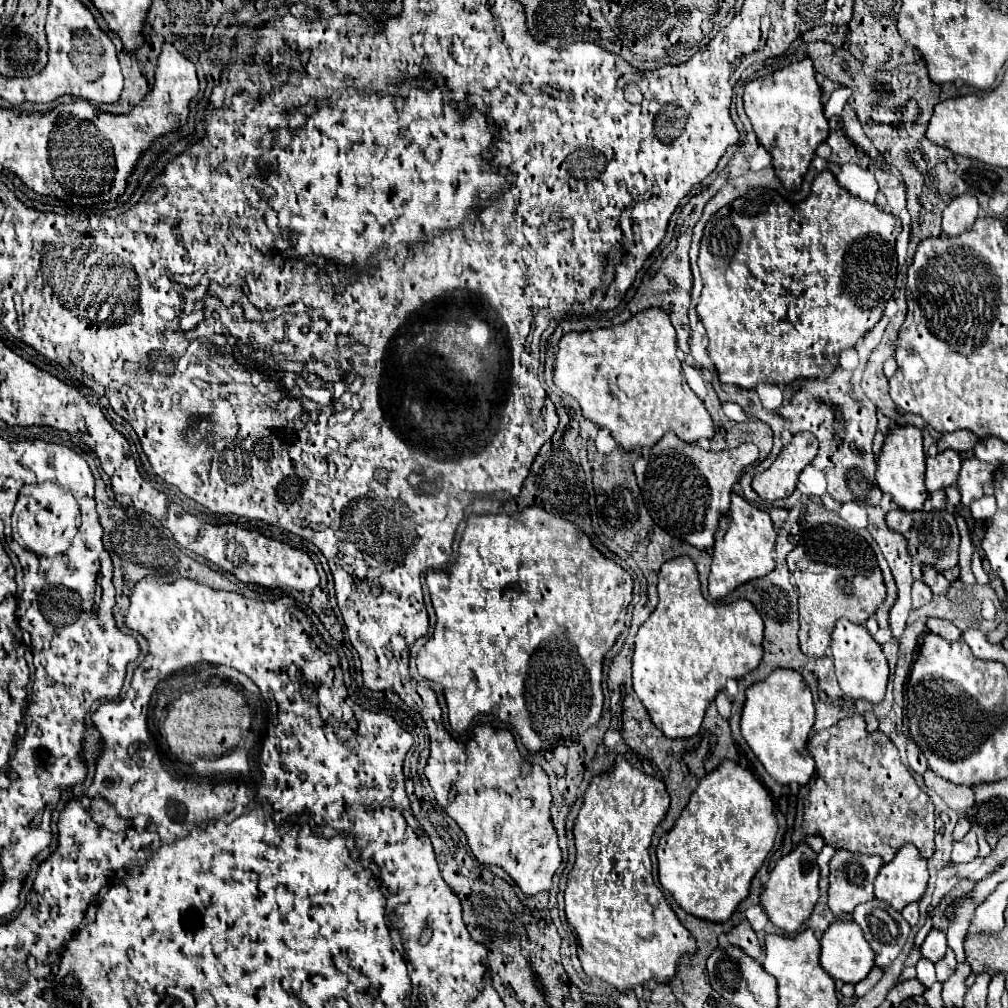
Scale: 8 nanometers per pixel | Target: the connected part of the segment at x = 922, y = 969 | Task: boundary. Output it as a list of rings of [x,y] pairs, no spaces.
[[[921,959],[915,969],[917,969],[917,979],[925,987],[931,987],[935,983],[935,969],[933,969],[933,963],[929,963],[929,959]]]

